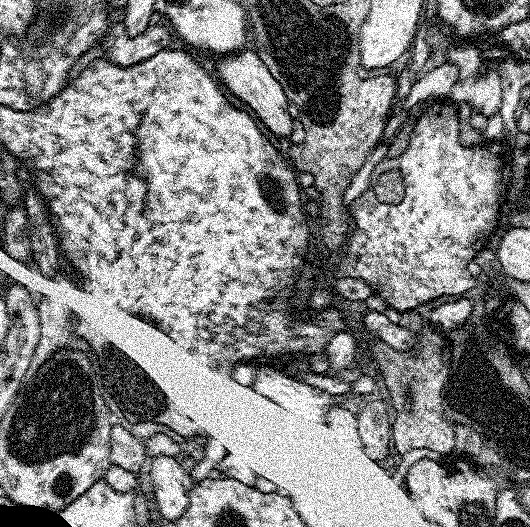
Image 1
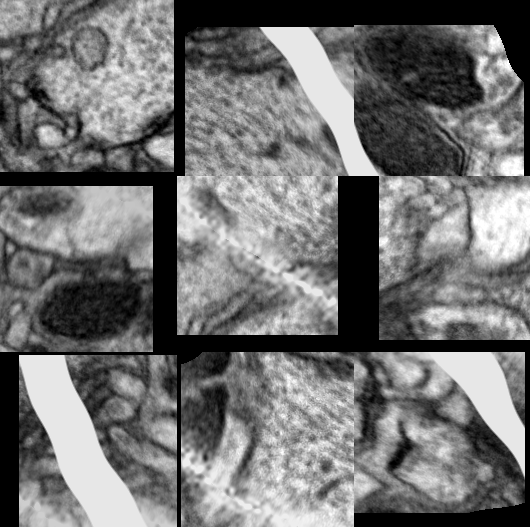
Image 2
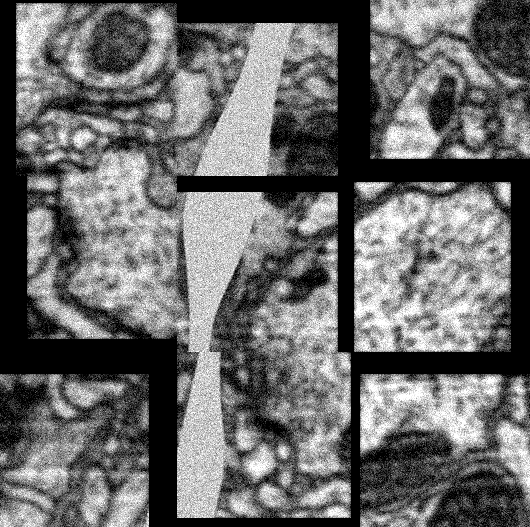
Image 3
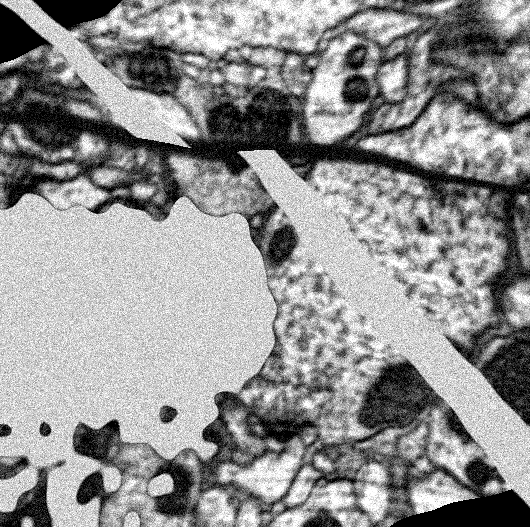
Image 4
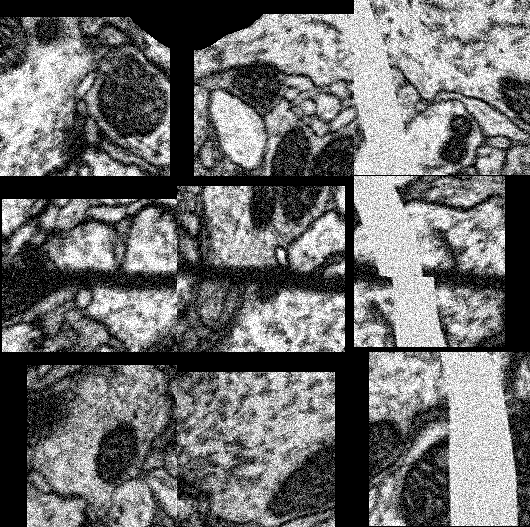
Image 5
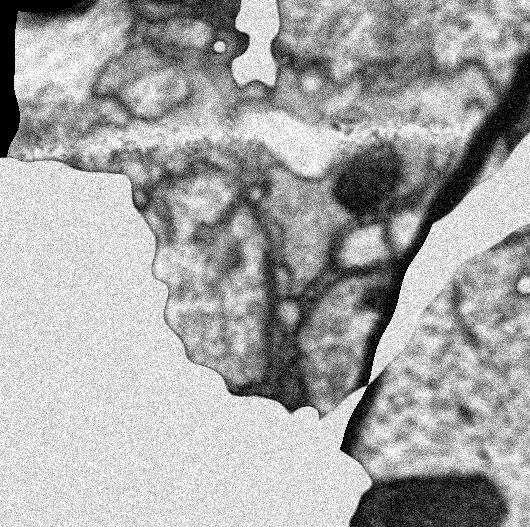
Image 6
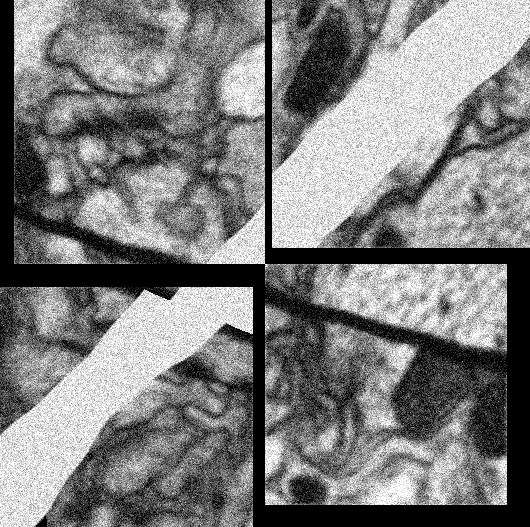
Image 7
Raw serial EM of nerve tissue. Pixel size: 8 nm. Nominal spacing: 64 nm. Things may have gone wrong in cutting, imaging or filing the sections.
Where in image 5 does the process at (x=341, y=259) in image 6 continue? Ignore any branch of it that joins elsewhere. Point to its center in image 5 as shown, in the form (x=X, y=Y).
(x=328, y=236)

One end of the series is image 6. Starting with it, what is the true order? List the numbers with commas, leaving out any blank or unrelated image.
6, 7, 2, 3, 1, 4, 5

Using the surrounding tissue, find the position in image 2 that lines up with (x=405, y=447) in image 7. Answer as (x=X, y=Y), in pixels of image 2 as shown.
(x=476, y=170)

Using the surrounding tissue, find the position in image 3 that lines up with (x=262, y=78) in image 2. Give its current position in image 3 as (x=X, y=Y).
(x=495, y=395)

